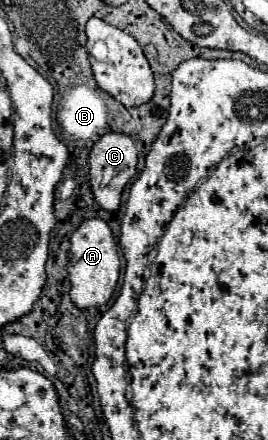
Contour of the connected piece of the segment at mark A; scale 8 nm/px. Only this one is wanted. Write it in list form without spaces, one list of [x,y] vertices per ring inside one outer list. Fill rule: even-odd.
[[[88,219],[84,221],[70,237],[70,263],[68,263],[68,275],[70,275],[70,299],[78,309],[90,309],[98,305],[106,305],[118,285],[122,259],[118,253],[118,245],[114,241],[114,235],[106,221],[102,219]]]

